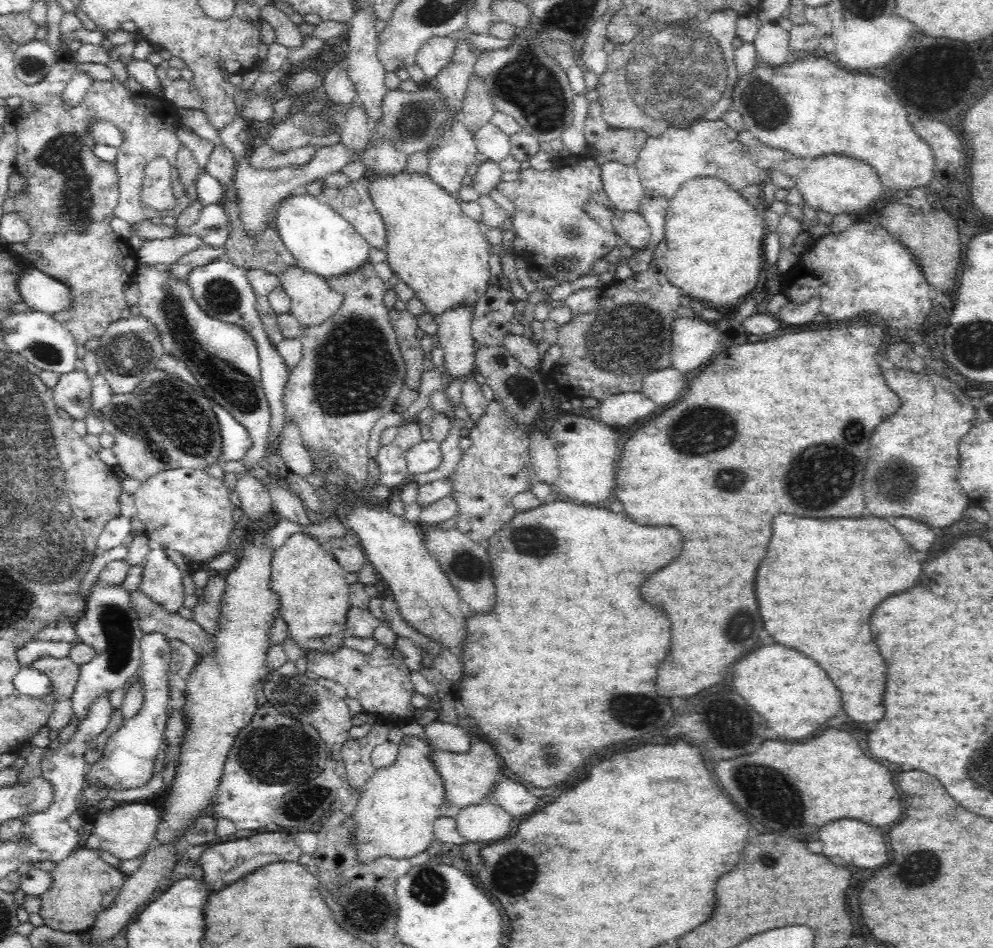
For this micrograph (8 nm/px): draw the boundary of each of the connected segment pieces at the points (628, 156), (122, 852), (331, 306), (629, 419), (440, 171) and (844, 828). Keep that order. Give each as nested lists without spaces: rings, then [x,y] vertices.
[[[596,101],[588,106],[588,117],[583,128],[586,141],[594,145],[605,160],[626,166],[635,166],[647,139],[642,133],[622,132],[606,126]]]
[[[139,802],[122,803],[113,809],[104,810],[90,827],[91,834],[98,837],[99,845],[104,852],[116,856],[118,860],[136,860],[156,842],[156,834],[162,828],[165,811]]]
[[[302,268],[288,270],[279,278],[279,283],[291,301],[289,314],[301,328],[324,325],[341,306],[340,295],[330,291],[326,280]]]
[[[626,391],[608,398],[599,406],[597,419],[614,427],[628,426],[648,418],[656,410],[654,403],[643,391]]]
[[[456,122],[452,132],[440,140],[440,148],[429,159],[427,175],[442,190],[457,201],[460,199],[462,180],[468,174],[468,166],[481,159],[475,140]]]
[[[836,820],[820,830],[826,856],[838,856],[860,868],[878,868],[888,862],[884,838],[872,826],[856,820]]]

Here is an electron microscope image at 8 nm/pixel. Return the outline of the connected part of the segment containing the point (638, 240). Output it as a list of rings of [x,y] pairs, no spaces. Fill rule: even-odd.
[[[613,209],[613,230],[623,244],[643,250],[648,247],[651,232],[646,219],[637,212],[622,212]]]

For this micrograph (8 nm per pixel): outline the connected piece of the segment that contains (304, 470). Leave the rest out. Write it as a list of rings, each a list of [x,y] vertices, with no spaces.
[[[293,426],[284,428],[280,458],[290,472],[309,480],[315,485],[319,484],[318,472],[314,468],[313,460],[302,448],[300,439],[297,437],[297,430]]]

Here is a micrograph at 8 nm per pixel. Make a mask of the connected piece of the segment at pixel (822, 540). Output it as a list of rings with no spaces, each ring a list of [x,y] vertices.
[[[780,514],[774,522],[768,556],[764,558],[756,576],[756,588],[760,612],[770,636],[778,644],[800,650],[824,666],[828,676],[842,690],[844,708],[856,722],[880,722],[886,710],[886,662],[870,634],[870,618],[882,600],[912,588],[920,574],[922,564],[916,560],[912,548],[886,520],[874,516],[814,520]]]

